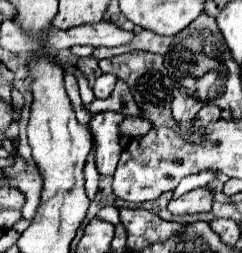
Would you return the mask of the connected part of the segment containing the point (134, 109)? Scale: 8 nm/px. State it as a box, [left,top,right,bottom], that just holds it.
[85,80,143,118]

